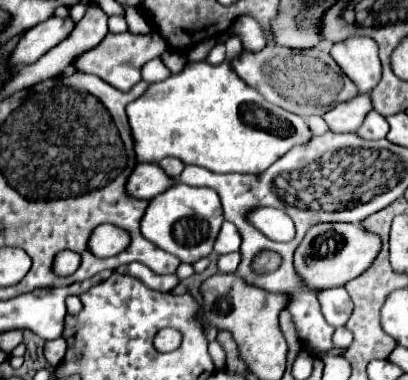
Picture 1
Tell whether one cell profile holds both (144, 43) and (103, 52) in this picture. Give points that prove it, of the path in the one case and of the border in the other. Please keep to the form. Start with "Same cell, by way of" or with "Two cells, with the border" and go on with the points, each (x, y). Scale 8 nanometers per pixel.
Same cell, by way of (118, 56)

